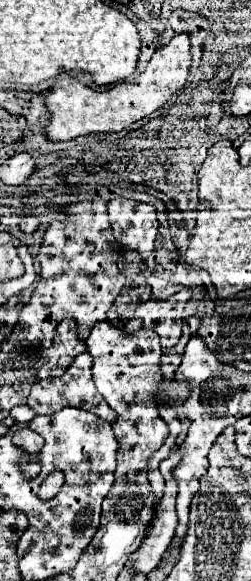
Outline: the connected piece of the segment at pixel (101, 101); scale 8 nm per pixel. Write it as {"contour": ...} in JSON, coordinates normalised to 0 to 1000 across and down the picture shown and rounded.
{"contour":[[[721,57],[681,67],[649,84],[625,84],[570,126],[538,133],[530,143],[466,143],[426,153],[339,150],[315,133],[251,129],[179,164],[179,184],[203,191],[203,212],[179,219],[179,232],[203,243],[283,243],[315,232],[363,229],[474,229],[522,212],[594,201],[641,188],[673,170],[689,170],[737,150],[725,122],[753,122],[765,108],[753,60]]]}

